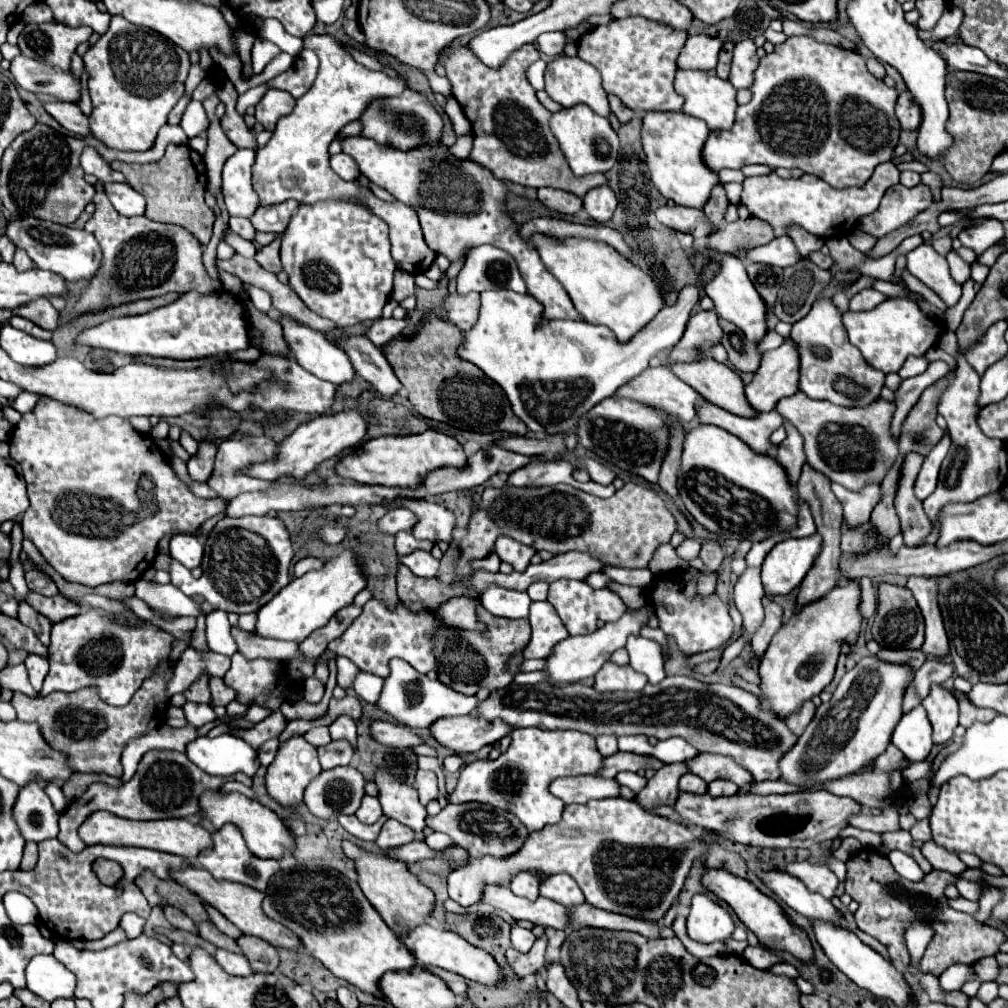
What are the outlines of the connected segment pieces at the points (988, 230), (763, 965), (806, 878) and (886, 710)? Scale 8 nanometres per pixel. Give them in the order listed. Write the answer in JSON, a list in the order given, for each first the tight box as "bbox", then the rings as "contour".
[{"bbox":[958,218,1004,254],"contour":[[[990,218],[986,220],[984,224],[980,226],[972,226],[972,228],[966,228],[958,234],[960,242],[968,248],[972,248],[976,254],[982,254],[984,250],[988,250],[990,246],[994,246],[998,240],[1002,240],[1004,236],[1004,228],[1002,228],[1002,222]]]},{"bbox":[742,946,780,970],"contour":[[[748,946],[742,954],[754,968],[760,968],[760,970],[768,970],[772,964],[780,962],[780,958],[776,954],[772,954],[768,948],[764,946]]]},{"bbox":[778,862,838,898],"contour":[[[790,862],[790,864],[784,864],[784,866],[778,866],[778,870],[798,878],[800,882],[804,882],[804,886],[810,892],[818,892],[818,894],[822,894],[826,898],[832,898],[836,886],[838,886],[836,874],[828,866],[822,866],[822,864]]]},{"bbox":[780,656,912,788],"contour":[[[876,656],[862,658],[844,674],[832,700],[818,706],[804,734],[780,758],[780,780],[800,788],[812,788],[862,772],[866,764],[874,762],[890,744],[890,736],[902,716],[902,698],[910,676],[912,668],[906,662],[892,664]]]}]

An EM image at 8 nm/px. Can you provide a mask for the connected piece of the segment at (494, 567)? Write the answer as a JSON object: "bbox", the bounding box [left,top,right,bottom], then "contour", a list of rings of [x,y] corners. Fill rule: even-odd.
{"bbox":[470,552,500,572],"contour":[[[490,552],[490,554],[488,554],[488,558],[470,560],[470,564],[472,564],[472,568],[474,568],[474,570],[478,570],[478,568],[484,568],[484,570],[488,570],[488,572],[498,572],[500,558],[498,558],[494,552]]]}

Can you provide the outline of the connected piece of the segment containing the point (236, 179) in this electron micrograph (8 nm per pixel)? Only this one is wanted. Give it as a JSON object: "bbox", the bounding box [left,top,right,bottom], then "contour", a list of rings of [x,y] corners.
{"bbox":[222,148,258,218],"contour":[[[250,148],[238,150],[224,164],[222,194],[230,216],[250,218],[258,208],[258,196],[252,190],[252,182],[250,182],[252,164],[254,164],[254,150]]]}

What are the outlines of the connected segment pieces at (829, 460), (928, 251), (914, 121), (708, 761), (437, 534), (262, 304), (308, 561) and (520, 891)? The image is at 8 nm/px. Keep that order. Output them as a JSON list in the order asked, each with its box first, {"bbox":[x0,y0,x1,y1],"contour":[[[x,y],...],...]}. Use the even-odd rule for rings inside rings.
[{"bbox":[776,392,900,492],"contour":[[[796,392],[782,398],[776,410],[804,436],[808,464],[852,492],[870,484],[880,484],[900,456],[900,438],[890,432],[896,404],[884,400],[882,396],[868,406],[844,408],[830,404],[828,400],[812,400],[804,396],[804,392]]]},{"bbox":[908,242,962,308],"contour":[[[924,242],[912,252],[908,252],[908,272],[932,288],[940,300],[952,308],[962,296],[962,286],[952,278],[948,262],[944,256],[936,254],[932,244]]]},{"bbox":[896,92,920,130],"contour":[[[902,92],[896,100],[896,118],[902,130],[916,130],[920,126],[920,108],[916,108],[910,100],[908,92]]]},{"bbox":[684,754,754,788],"contour":[[[698,754],[684,762],[688,772],[700,776],[706,782],[712,782],[716,778],[732,780],[738,788],[748,788],[754,780],[752,774],[746,772],[746,768],[740,768],[732,758],[720,756],[720,754]]]},{"bbox":[382,498,454,542],"contour":[[[394,498],[394,500],[384,500],[382,506],[386,508],[410,508],[418,522],[414,524],[412,528],[412,536],[422,540],[432,540],[432,542],[438,542],[438,540],[446,540],[450,542],[452,540],[452,528],[454,528],[454,514],[444,508],[442,504],[436,504],[436,502],[430,502],[430,500],[418,500],[418,498]]]},{"bbox":[244,284,272,312],"contour":[[[244,284],[244,288],[246,288],[246,292],[248,292],[252,304],[254,304],[260,312],[268,312],[268,310],[270,310],[272,300],[270,300],[270,296],[268,296],[264,290],[260,290],[260,288],[252,286],[252,284]]]},{"bbox":[294,556,324,578],"contour":[[[314,556],[302,558],[302,560],[298,560],[298,562],[294,564],[294,576],[298,578],[298,576],[304,576],[306,572],[310,572],[310,570],[320,570],[322,564],[324,564],[324,562],[322,562],[320,558],[314,558]]]},{"bbox":[510,872,538,900],"contour":[[[520,872],[510,882],[510,890],[516,896],[524,896],[528,900],[536,900],[538,898],[538,876],[532,874],[532,872]]]}]

